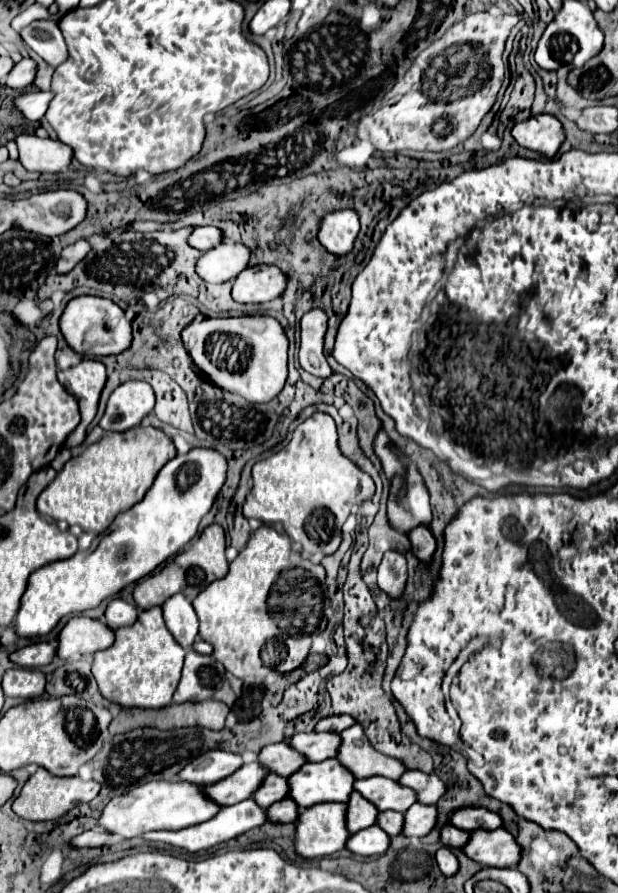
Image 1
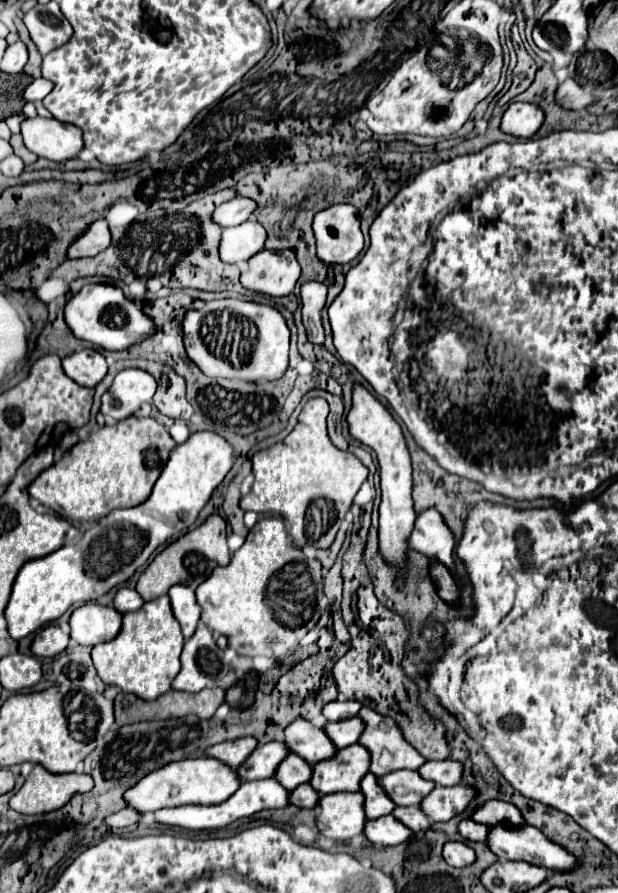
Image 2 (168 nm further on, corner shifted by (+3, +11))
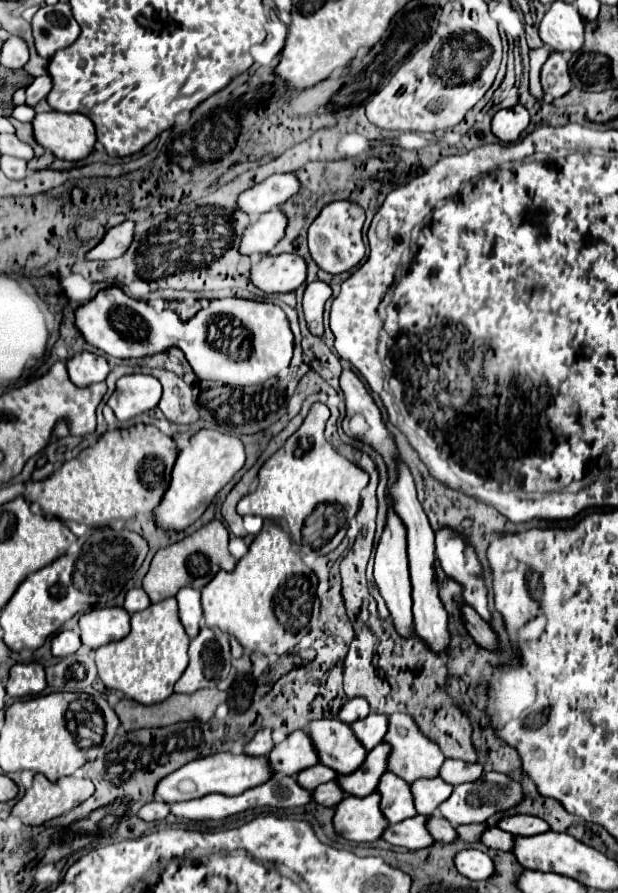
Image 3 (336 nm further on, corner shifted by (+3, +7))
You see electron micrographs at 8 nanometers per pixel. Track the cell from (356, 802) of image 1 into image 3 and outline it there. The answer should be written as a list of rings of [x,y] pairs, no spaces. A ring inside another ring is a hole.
[[[385,772],[377,784],[377,792],[381,794],[381,812],[387,822],[395,824],[415,816],[415,806],[411,804],[411,790],[405,780],[391,776]]]

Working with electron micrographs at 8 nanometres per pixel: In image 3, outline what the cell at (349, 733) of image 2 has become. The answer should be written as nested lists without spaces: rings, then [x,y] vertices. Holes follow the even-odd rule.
[[[369,714],[363,720],[357,720],[351,724],[351,730],[355,734],[355,738],[363,744],[365,750],[375,748],[375,744],[379,744],[387,732],[387,716],[383,714]]]

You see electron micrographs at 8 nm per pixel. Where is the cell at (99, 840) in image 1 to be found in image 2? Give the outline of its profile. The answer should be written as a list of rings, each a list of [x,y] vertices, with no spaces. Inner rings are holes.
[[[123,808],[123,810],[119,810],[117,814],[113,814],[111,818],[107,818],[105,822],[107,822],[111,828],[125,828],[125,826],[137,824],[139,820],[141,820],[141,812],[135,812],[133,808]]]

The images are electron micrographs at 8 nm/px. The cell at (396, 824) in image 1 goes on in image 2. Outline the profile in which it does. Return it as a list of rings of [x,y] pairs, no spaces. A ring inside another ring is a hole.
[[[411,806],[411,808],[395,808],[393,810],[393,816],[397,820],[401,820],[405,826],[409,826],[413,832],[419,832],[419,830],[427,830],[431,826],[431,820],[427,818],[427,814],[417,808],[417,806]]]

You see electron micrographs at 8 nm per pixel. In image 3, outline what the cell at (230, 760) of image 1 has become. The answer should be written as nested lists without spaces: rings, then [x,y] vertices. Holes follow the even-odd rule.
[[[265,728],[265,730],[259,730],[251,742],[245,744],[243,748],[243,754],[247,756],[267,756],[273,748],[273,742],[271,742],[271,730]]]

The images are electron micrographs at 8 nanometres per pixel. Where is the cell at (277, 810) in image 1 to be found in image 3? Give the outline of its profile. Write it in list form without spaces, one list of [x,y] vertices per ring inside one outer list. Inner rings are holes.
[[[325,782],[313,790],[313,802],[321,806],[335,806],[343,798],[343,792],[337,788],[337,782]]]

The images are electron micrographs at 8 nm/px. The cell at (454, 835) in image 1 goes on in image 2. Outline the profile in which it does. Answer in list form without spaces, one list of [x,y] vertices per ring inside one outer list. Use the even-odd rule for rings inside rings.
[[[463,820],[459,824],[459,834],[467,840],[473,840],[473,842],[487,842],[489,830],[491,830],[491,826],[485,826],[485,824],[479,824],[473,820]]]

